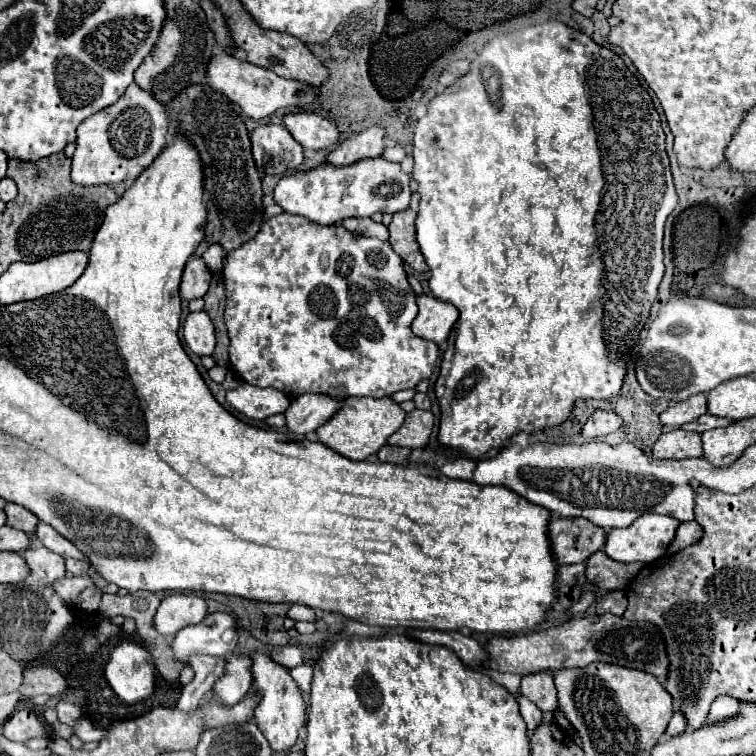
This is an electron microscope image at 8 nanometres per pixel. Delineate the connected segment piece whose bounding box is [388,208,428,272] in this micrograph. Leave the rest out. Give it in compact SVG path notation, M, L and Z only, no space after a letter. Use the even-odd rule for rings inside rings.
M402 210L394 214L390 228L390 244L394 252L408 262L416 272L426 272L428 264L420 252L420 246L416 242L416 228L414 228L416 212L414 210Z

